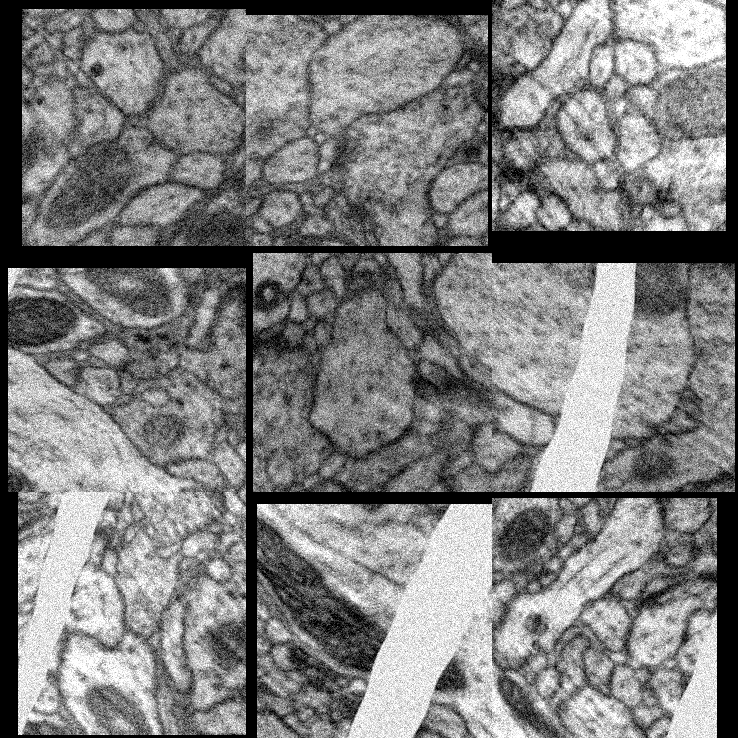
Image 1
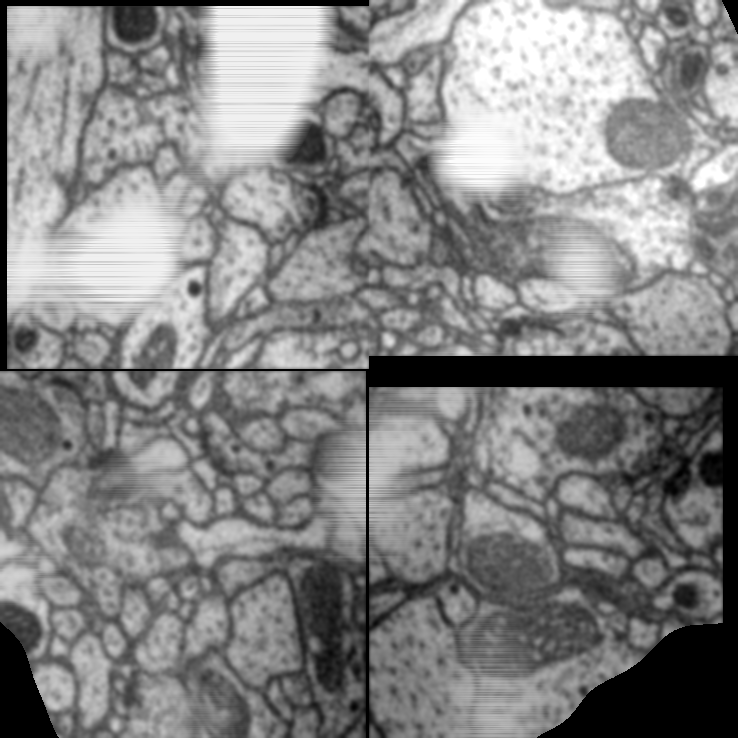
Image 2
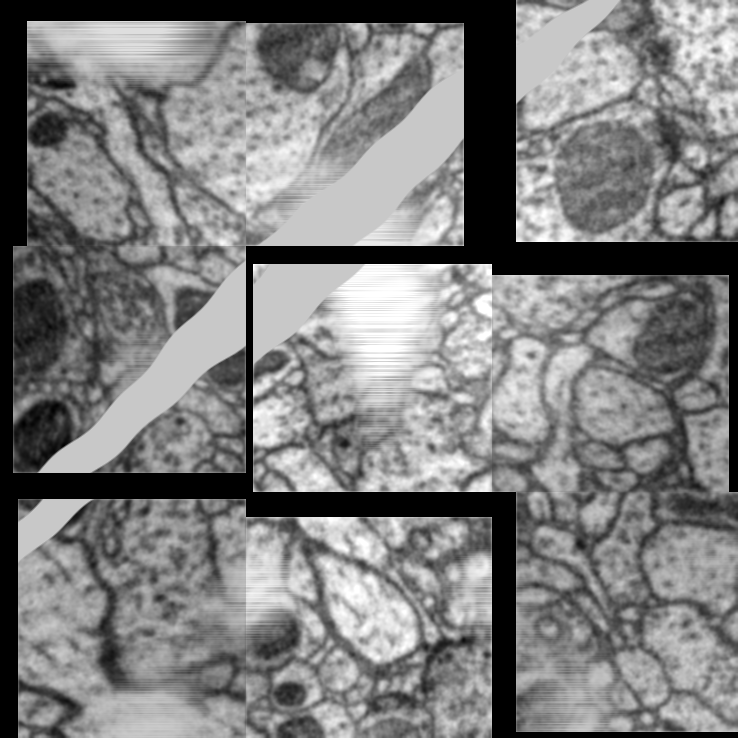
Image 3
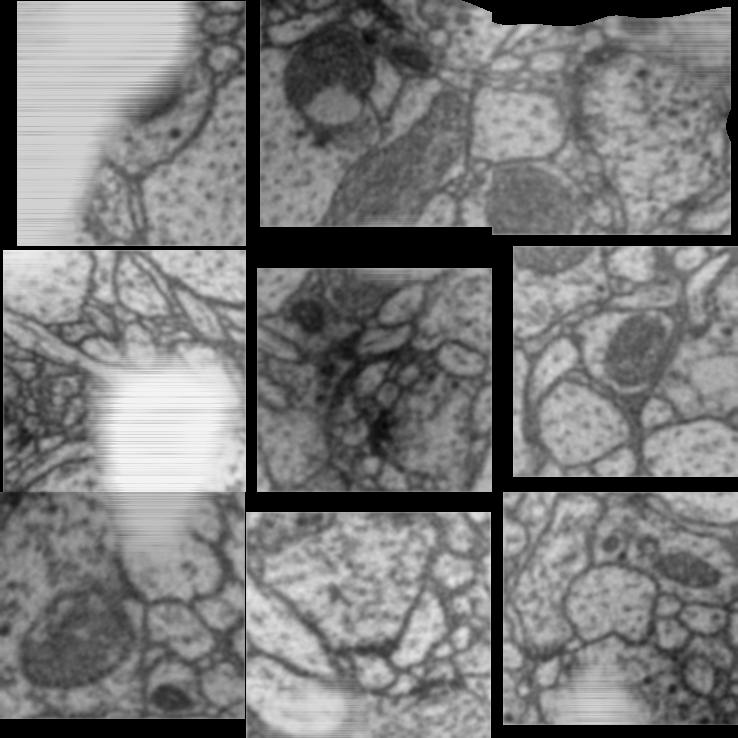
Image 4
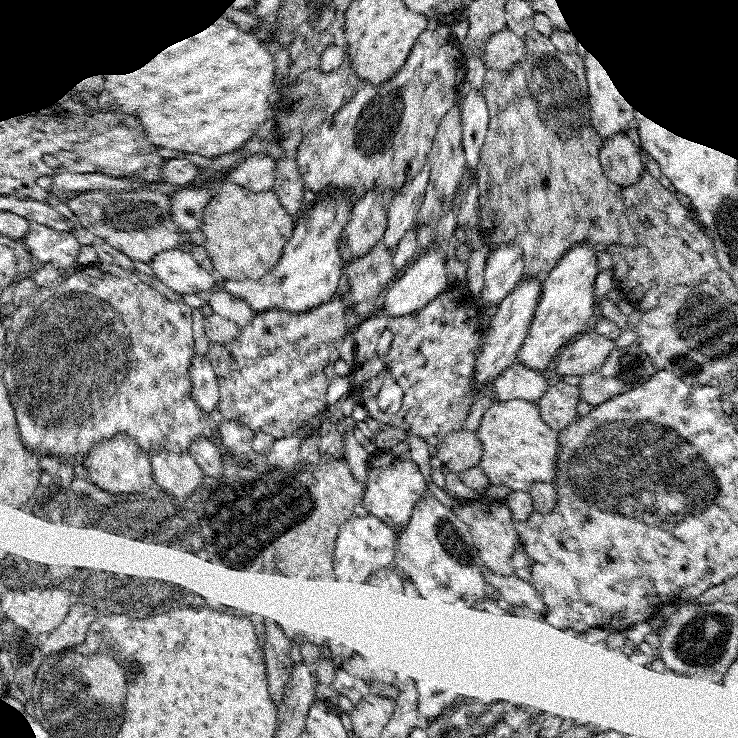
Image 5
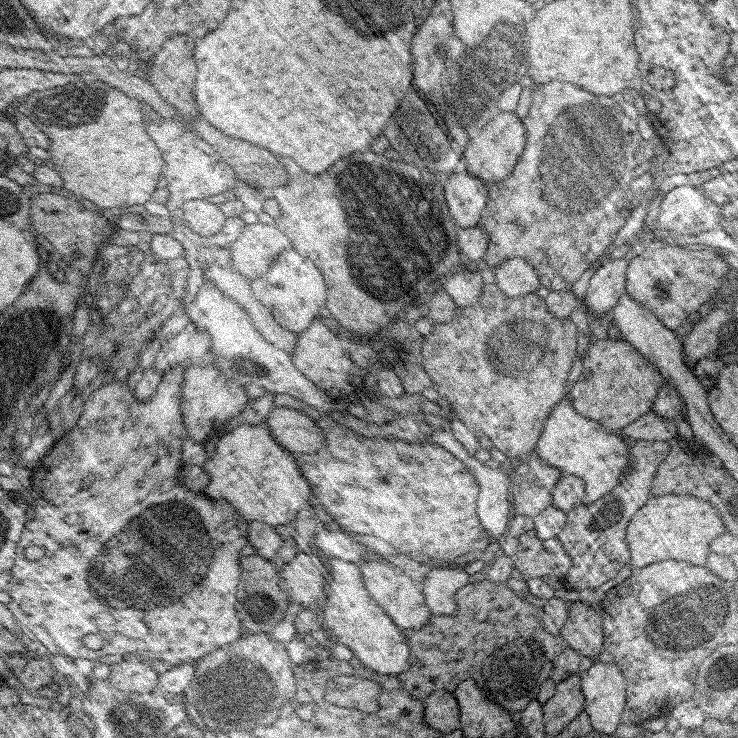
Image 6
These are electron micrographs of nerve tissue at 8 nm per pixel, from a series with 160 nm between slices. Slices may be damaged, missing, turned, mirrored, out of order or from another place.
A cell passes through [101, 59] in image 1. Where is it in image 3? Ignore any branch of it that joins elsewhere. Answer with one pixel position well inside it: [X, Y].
[517, 413]

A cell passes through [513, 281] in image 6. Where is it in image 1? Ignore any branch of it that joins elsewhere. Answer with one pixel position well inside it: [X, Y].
[111, 16]

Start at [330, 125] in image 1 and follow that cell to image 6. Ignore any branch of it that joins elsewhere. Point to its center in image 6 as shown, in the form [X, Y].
[591, 41]

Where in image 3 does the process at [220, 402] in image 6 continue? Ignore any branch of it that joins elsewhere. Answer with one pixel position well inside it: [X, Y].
[224, 418]

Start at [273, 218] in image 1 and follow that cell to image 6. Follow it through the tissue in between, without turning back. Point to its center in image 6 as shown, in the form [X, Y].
[466, 198]

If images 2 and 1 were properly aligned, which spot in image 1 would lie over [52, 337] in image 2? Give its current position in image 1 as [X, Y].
[92, 371]

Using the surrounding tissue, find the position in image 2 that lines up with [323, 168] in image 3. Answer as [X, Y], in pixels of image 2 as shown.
[552, 212]

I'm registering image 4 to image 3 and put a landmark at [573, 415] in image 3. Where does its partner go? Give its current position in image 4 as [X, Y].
[543, 439]

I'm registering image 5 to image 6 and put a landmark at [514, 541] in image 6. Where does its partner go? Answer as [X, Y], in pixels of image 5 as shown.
[423, 245]

